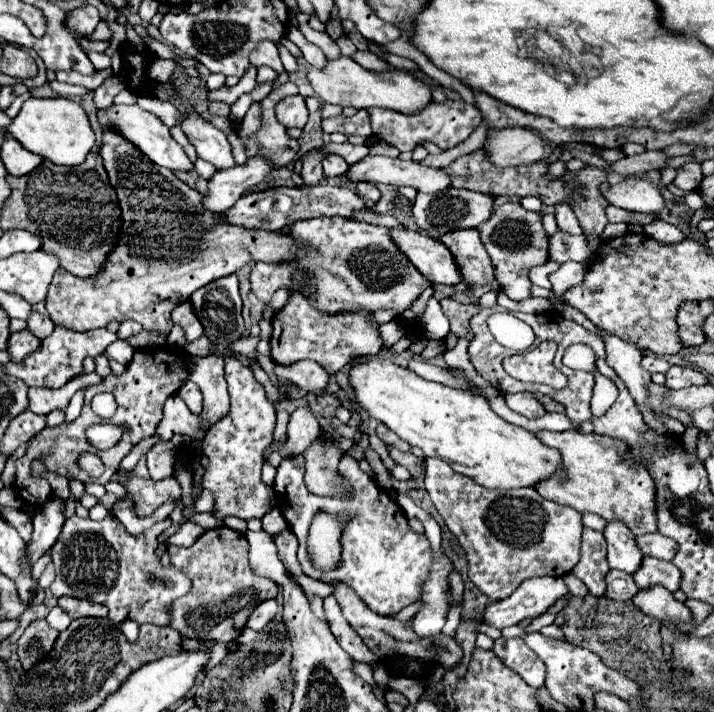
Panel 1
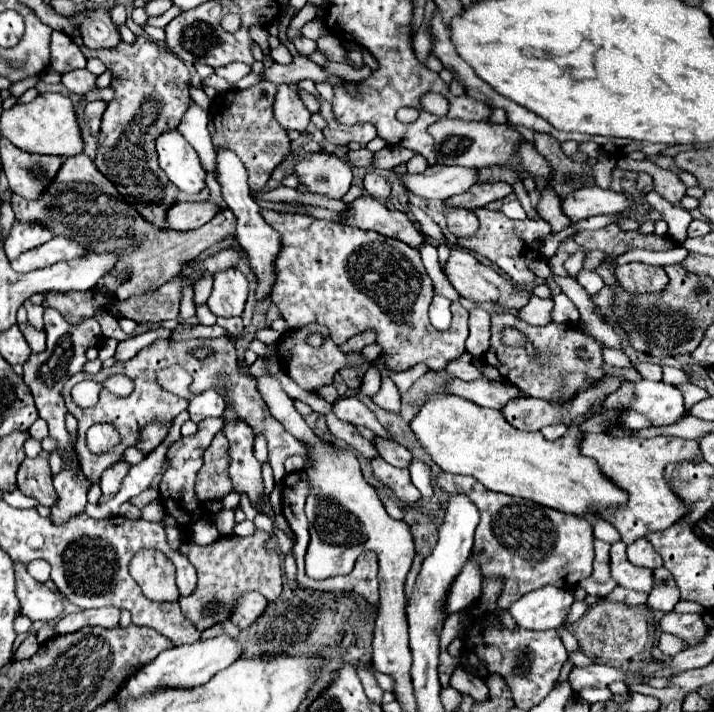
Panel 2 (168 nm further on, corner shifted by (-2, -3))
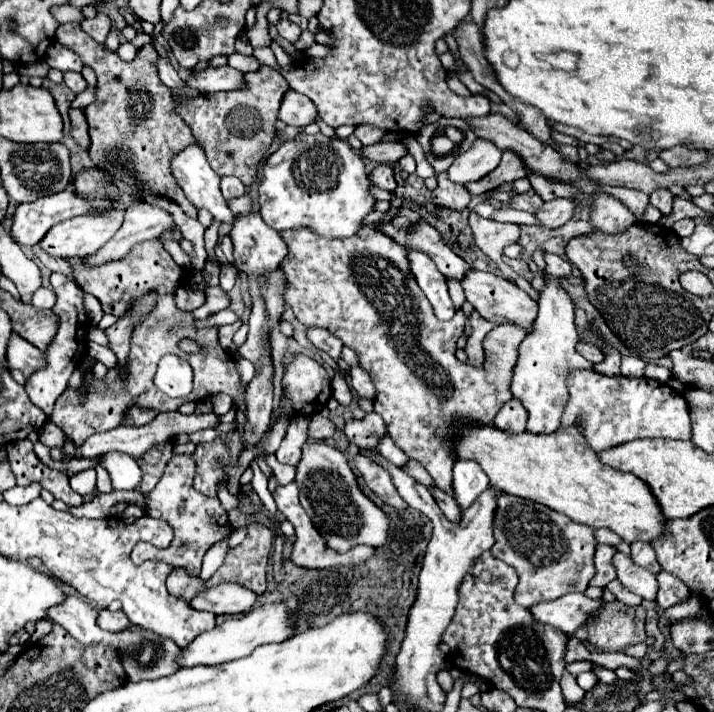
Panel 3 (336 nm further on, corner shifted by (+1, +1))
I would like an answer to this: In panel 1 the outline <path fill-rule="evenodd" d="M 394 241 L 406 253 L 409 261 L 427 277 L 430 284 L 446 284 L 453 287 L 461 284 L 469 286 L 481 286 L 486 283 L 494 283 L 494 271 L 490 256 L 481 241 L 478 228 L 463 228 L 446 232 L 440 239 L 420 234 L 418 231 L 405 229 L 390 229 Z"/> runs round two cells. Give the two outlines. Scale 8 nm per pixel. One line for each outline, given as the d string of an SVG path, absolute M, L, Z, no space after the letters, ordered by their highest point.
M478 228L446 232L440 241L452 252L464 284L474 287L496 281L490 256L481 241Z
M390 229L394 241L406 253L409 261L427 277L430 284L453 287L464 282L449 248L440 241L418 231Z

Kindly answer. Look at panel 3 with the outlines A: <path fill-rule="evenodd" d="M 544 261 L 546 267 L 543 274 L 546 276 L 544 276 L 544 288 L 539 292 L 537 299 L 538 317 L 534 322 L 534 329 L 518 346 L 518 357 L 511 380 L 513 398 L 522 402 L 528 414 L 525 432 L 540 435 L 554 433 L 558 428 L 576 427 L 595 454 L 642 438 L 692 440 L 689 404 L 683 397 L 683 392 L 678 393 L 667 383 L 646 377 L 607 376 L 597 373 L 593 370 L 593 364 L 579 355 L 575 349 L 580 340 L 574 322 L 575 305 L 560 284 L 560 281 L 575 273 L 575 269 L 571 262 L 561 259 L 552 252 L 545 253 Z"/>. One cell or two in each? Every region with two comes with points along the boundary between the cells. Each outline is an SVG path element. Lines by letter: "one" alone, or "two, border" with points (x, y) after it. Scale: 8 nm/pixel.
A: two, border (592, 369), (571, 369), (566, 374), (567, 399), (561, 413), (559, 427)

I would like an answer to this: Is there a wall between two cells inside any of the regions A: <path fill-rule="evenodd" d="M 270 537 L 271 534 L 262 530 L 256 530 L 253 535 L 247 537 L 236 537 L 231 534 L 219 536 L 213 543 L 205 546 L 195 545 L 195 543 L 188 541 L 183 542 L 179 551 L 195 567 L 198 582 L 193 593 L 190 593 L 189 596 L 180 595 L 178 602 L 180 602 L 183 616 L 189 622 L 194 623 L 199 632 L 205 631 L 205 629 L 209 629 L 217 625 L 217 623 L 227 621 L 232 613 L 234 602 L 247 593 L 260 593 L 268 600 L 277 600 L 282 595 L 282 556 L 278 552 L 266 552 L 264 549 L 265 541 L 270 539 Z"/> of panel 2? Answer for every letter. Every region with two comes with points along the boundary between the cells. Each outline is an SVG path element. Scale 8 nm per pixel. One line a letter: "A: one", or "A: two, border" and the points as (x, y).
A: one

